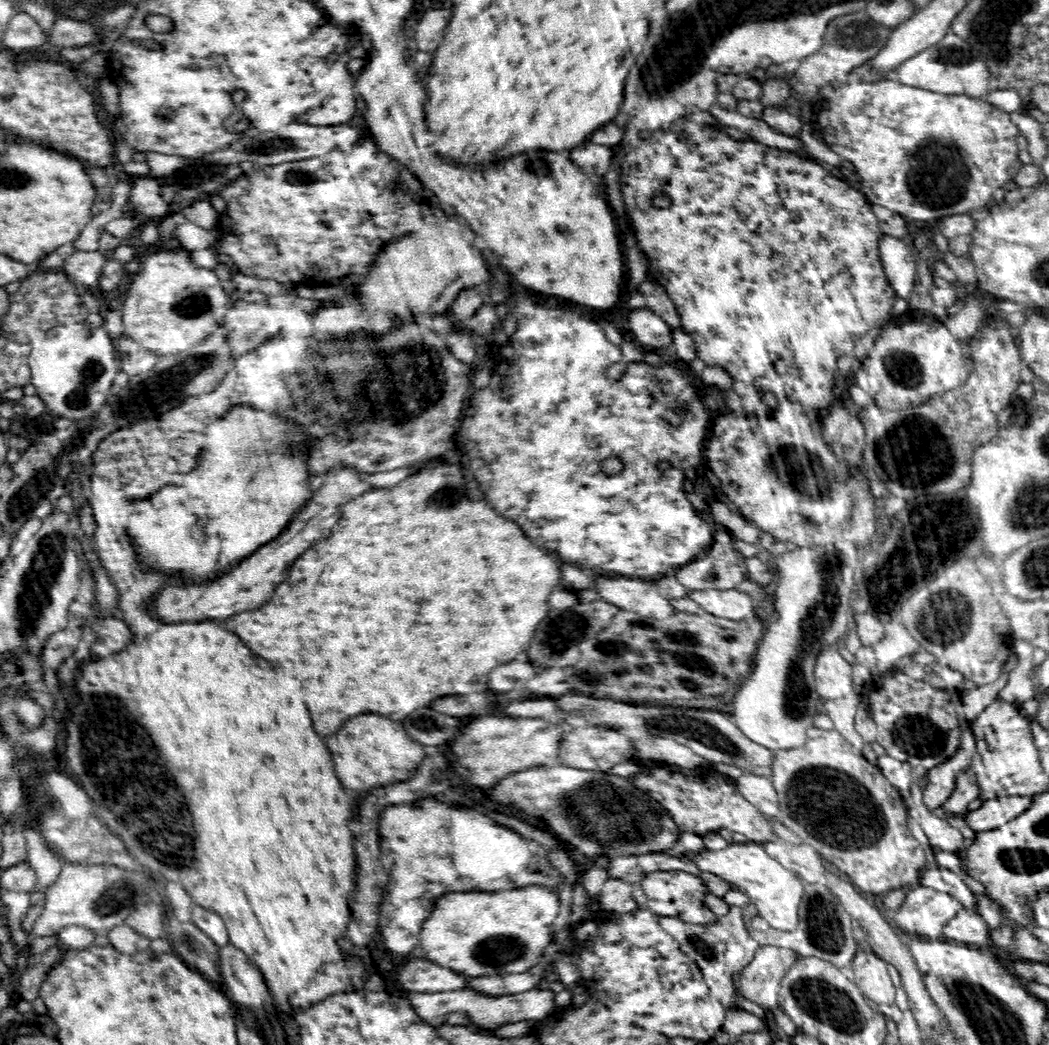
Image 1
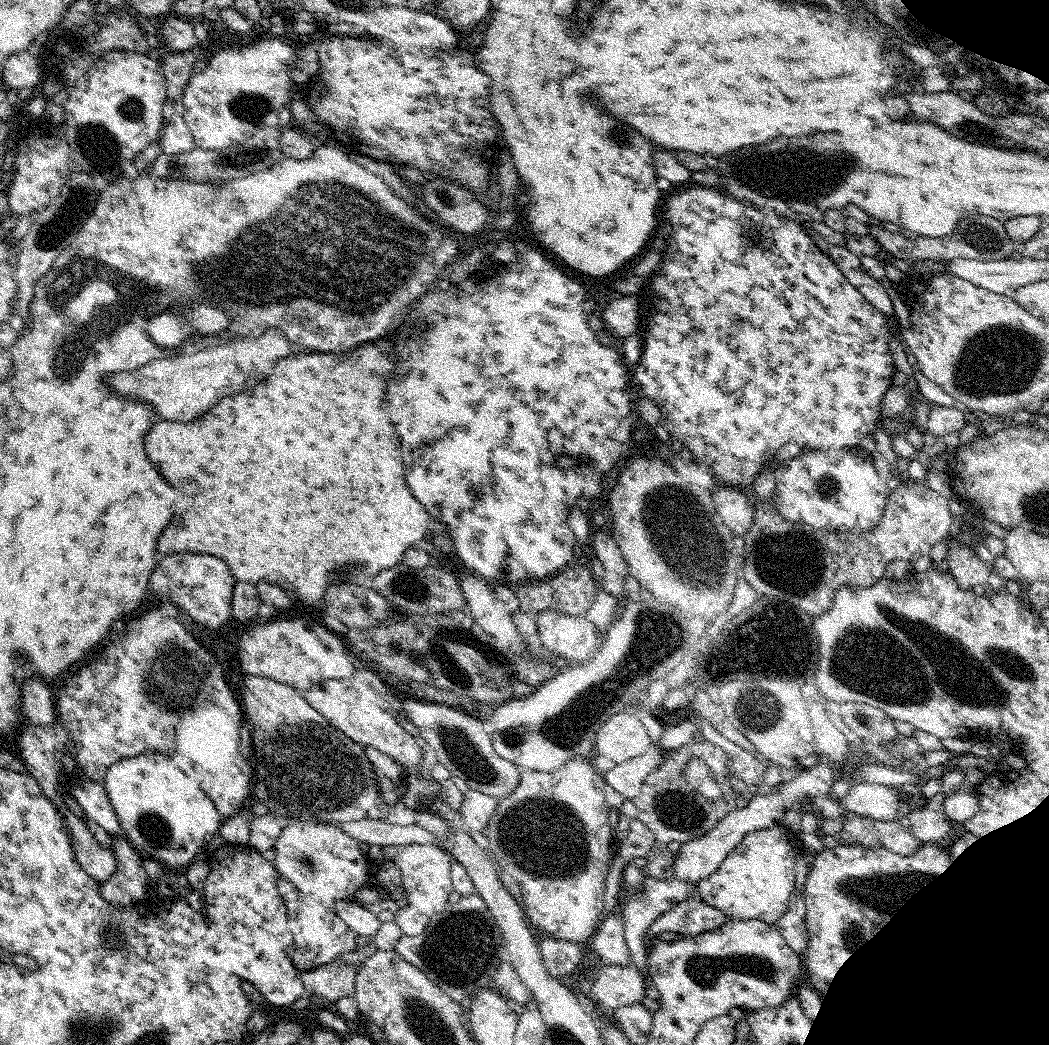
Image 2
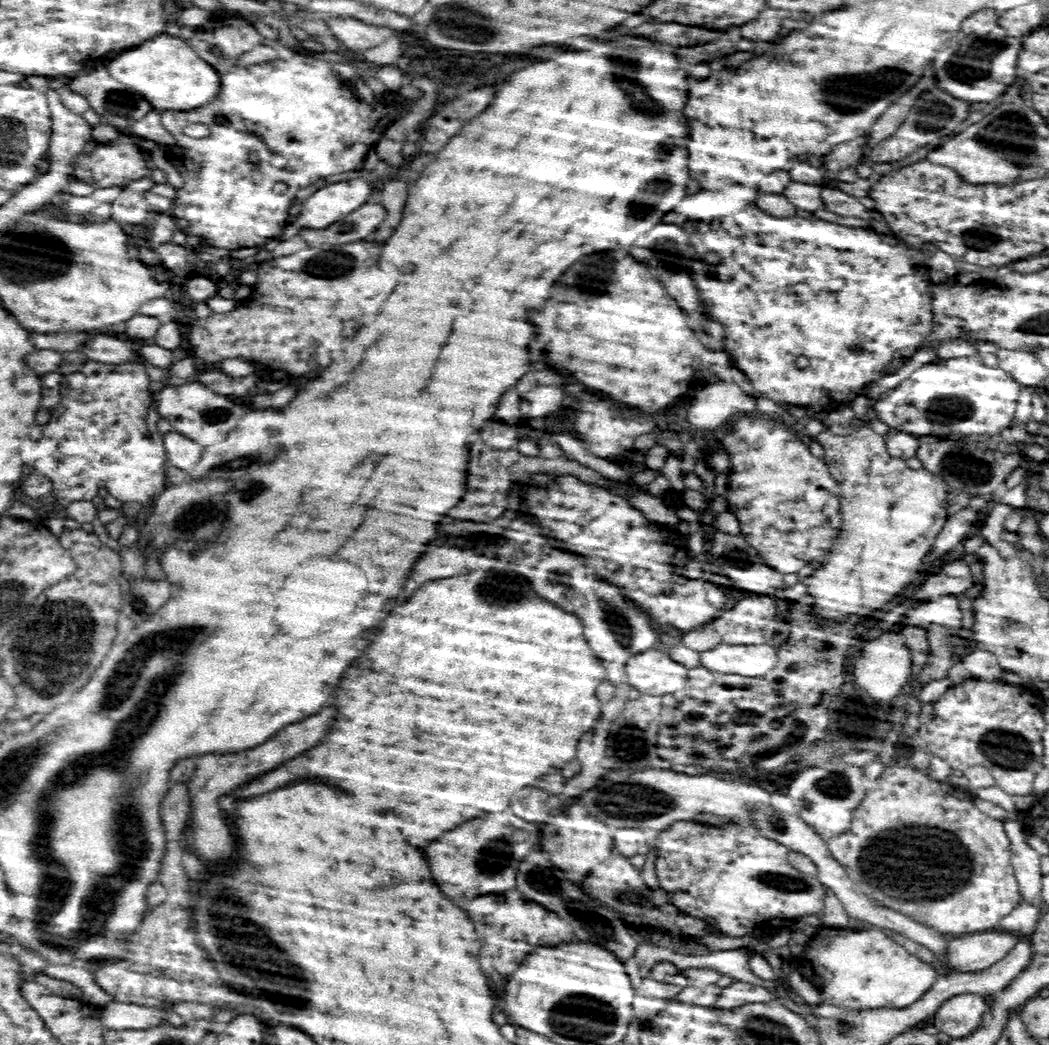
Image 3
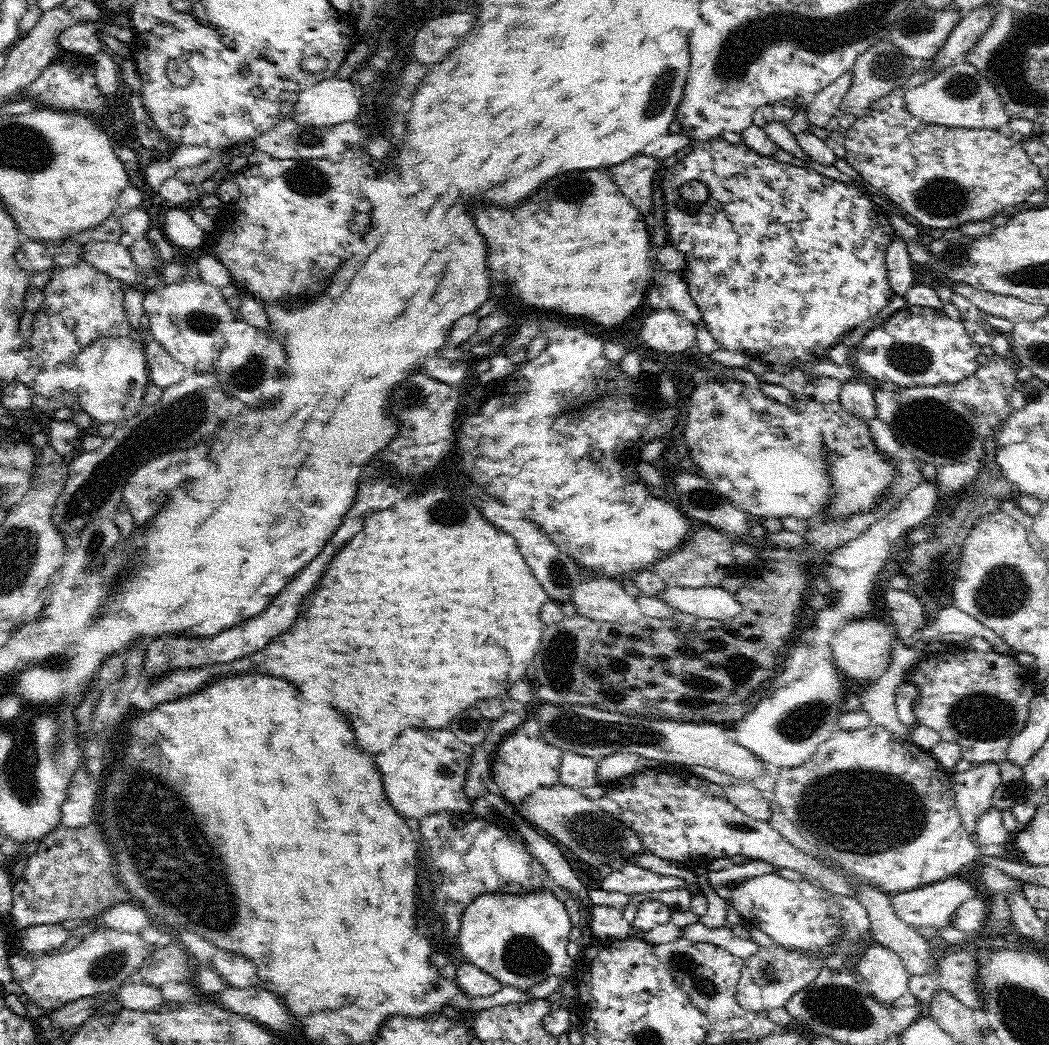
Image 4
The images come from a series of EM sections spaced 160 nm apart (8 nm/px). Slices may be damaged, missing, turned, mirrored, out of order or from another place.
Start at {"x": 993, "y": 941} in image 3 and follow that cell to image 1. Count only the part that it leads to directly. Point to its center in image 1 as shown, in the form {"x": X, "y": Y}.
{"x": 926, "y": 910}

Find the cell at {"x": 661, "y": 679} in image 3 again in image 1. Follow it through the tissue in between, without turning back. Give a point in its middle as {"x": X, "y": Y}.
{"x": 646, "y": 598}

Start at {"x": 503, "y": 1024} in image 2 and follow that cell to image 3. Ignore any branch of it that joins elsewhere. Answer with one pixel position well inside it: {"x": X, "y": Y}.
{"x": 960, "y": 1016}

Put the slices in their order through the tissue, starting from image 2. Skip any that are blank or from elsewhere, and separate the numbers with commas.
2, 1, 4, 3

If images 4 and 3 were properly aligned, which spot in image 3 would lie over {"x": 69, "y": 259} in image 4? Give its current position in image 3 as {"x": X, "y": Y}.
{"x": 92, "y": 363}

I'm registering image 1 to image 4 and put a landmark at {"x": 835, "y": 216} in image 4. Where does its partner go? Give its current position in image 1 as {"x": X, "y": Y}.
{"x": 813, "y": 204}

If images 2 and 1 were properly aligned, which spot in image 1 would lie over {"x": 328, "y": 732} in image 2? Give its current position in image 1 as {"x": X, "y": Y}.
{"x": 608, "y": 775}

